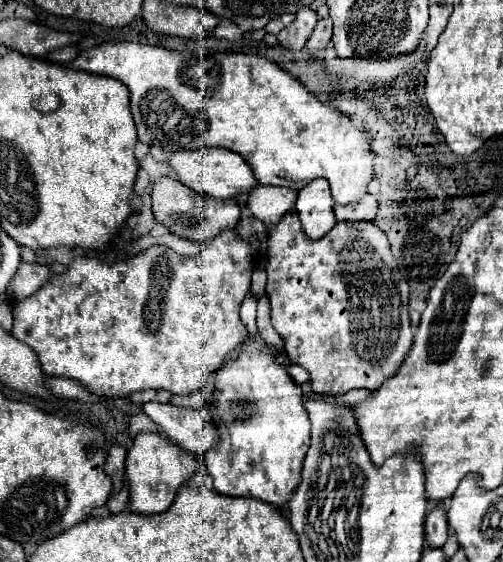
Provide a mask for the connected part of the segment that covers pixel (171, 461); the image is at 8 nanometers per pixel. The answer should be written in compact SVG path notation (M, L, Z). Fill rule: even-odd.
M137 434L133 440L131 450L127 452L125 462L125 476L129 482L129 512L135 514L159 514L165 512L173 500L175 492L181 484L185 484L191 474L195 474L201 468L201 456L189 454L181 450L177 444L167 442L159 434Z

